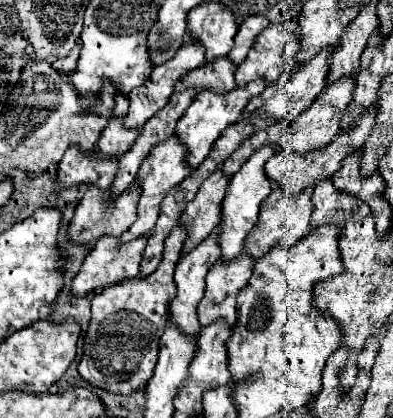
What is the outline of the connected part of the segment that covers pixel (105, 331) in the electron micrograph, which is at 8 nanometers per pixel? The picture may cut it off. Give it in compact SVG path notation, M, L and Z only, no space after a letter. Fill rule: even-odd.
M176 226L176 230L172 230L172 234L164 242L164 258L160 266L148 278L132 278L132 282L124 282L124 286L112 286L112 290L104 290L104 294L96 294L92 298L90 328L84 336L84 354L78 364L78 374L88 384L124 396L134 394L148 384L158 360L158 342L168 322L168 306L176 298L176 284L172 278L172 270L180 260L180 246L184 246L184 230Z

